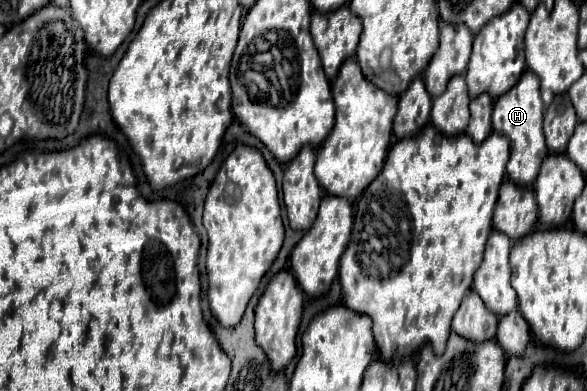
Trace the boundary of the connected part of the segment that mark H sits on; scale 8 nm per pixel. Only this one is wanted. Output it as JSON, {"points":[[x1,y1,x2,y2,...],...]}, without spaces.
{"points":[[524,72,516,86,512,86,506,94,494,100,492,108,492,128,494,132,506,136,510,140,510,160,506,166,508,178,518,186,532,186,542,160,548,156,548,148,544,144,542,134,542,116,544,116,544,102,540,98,540,82,538,76,532,72]]}

